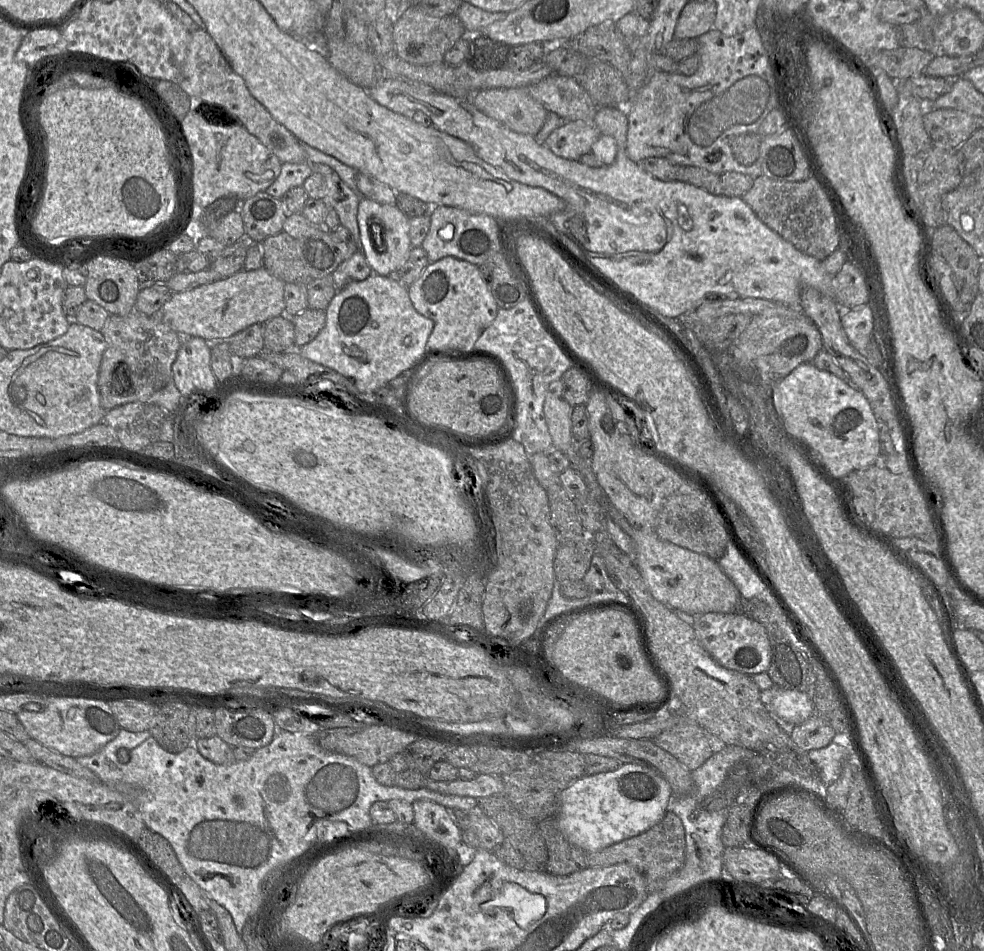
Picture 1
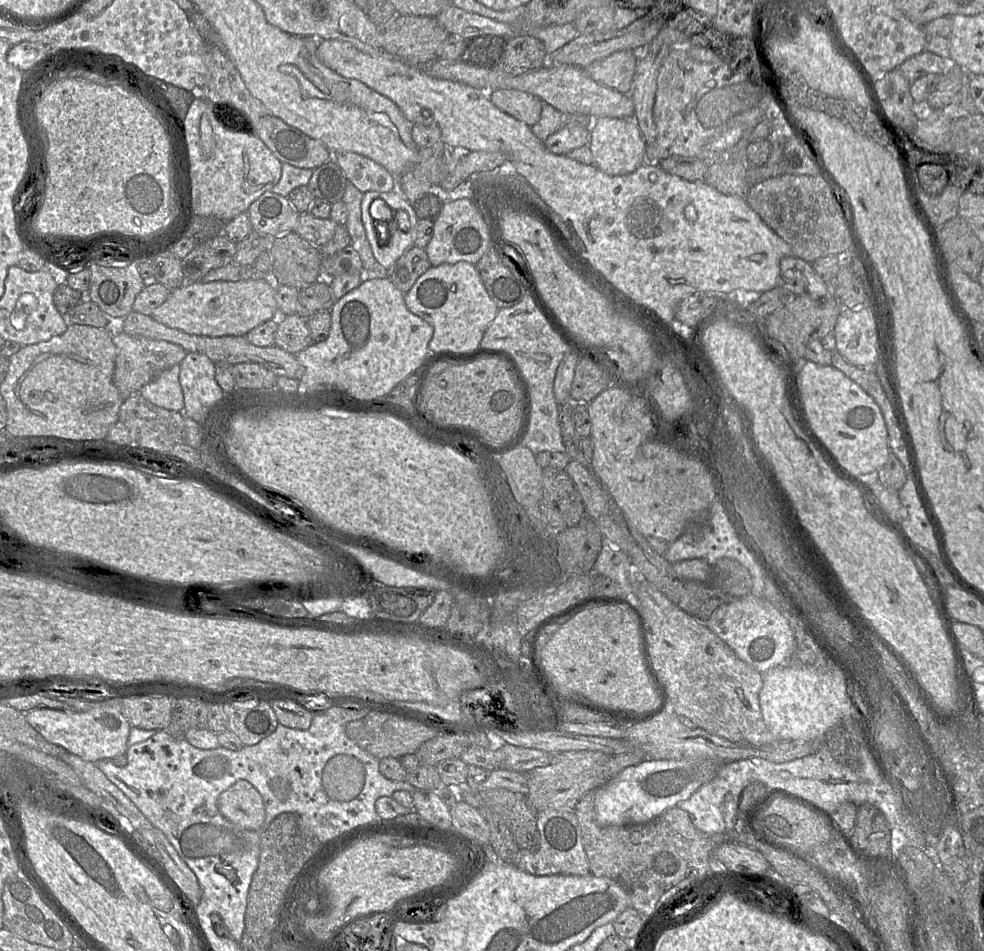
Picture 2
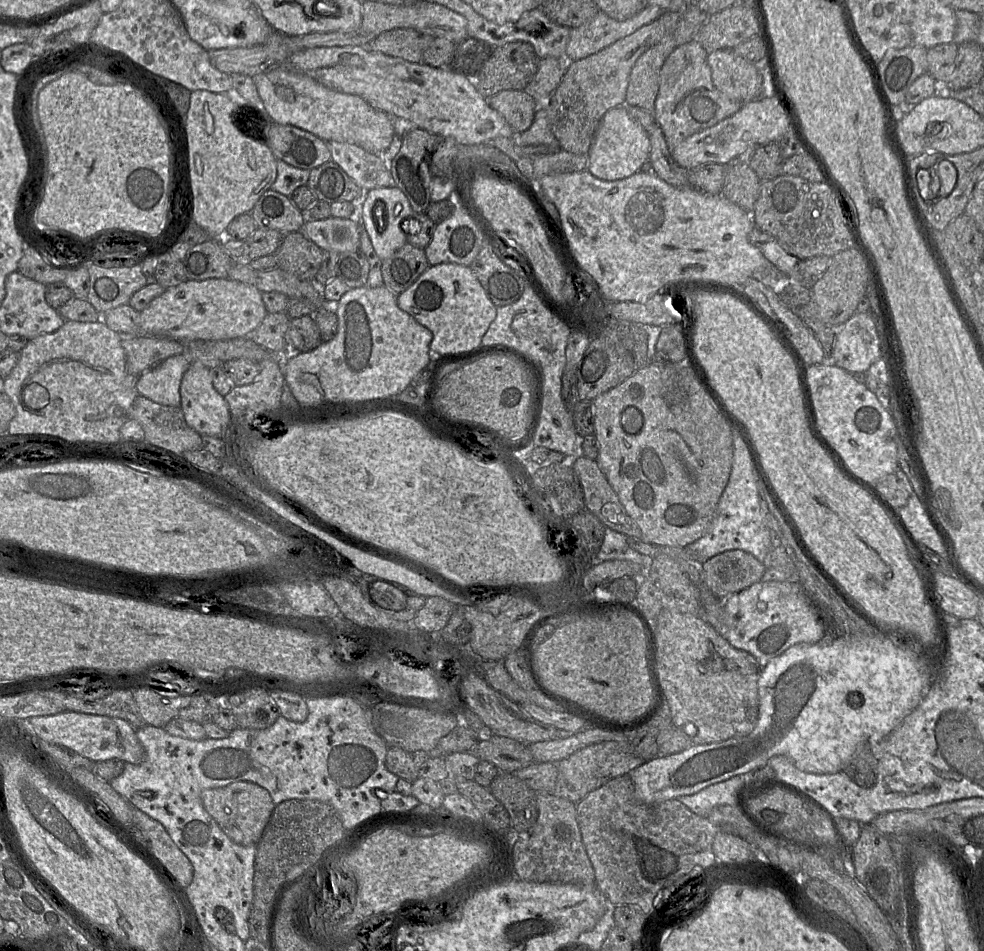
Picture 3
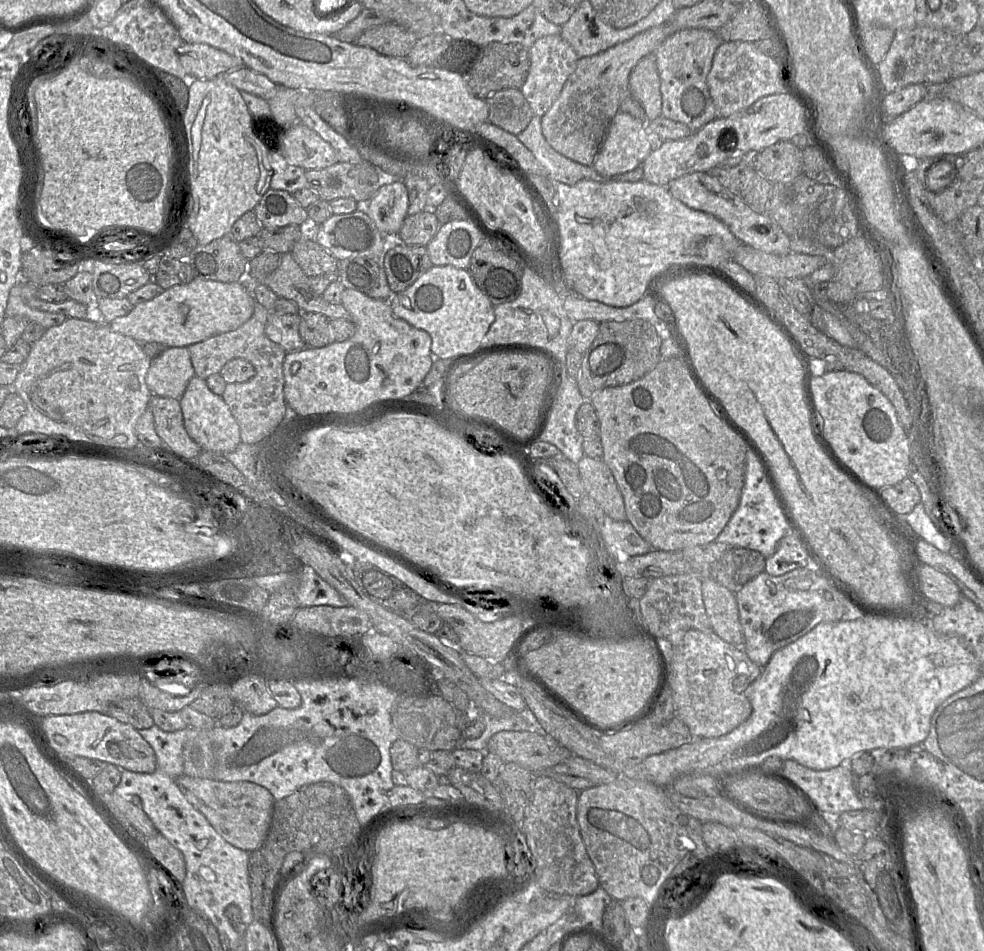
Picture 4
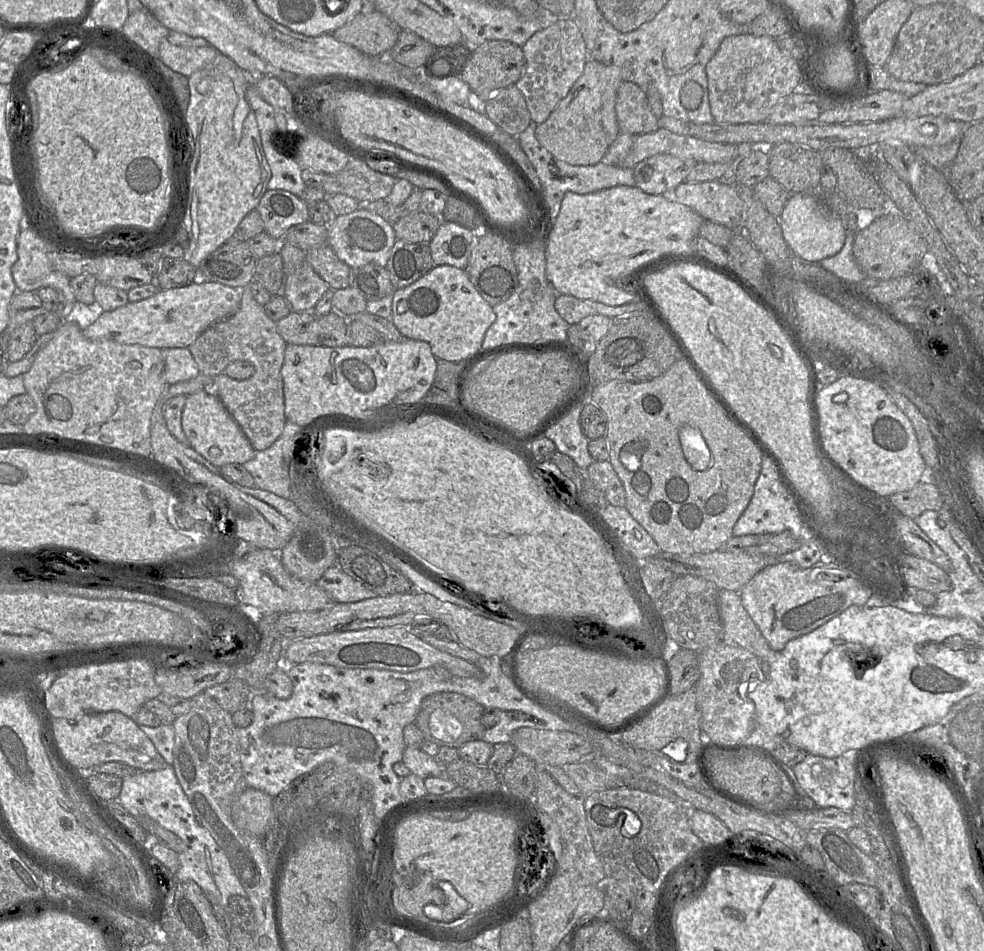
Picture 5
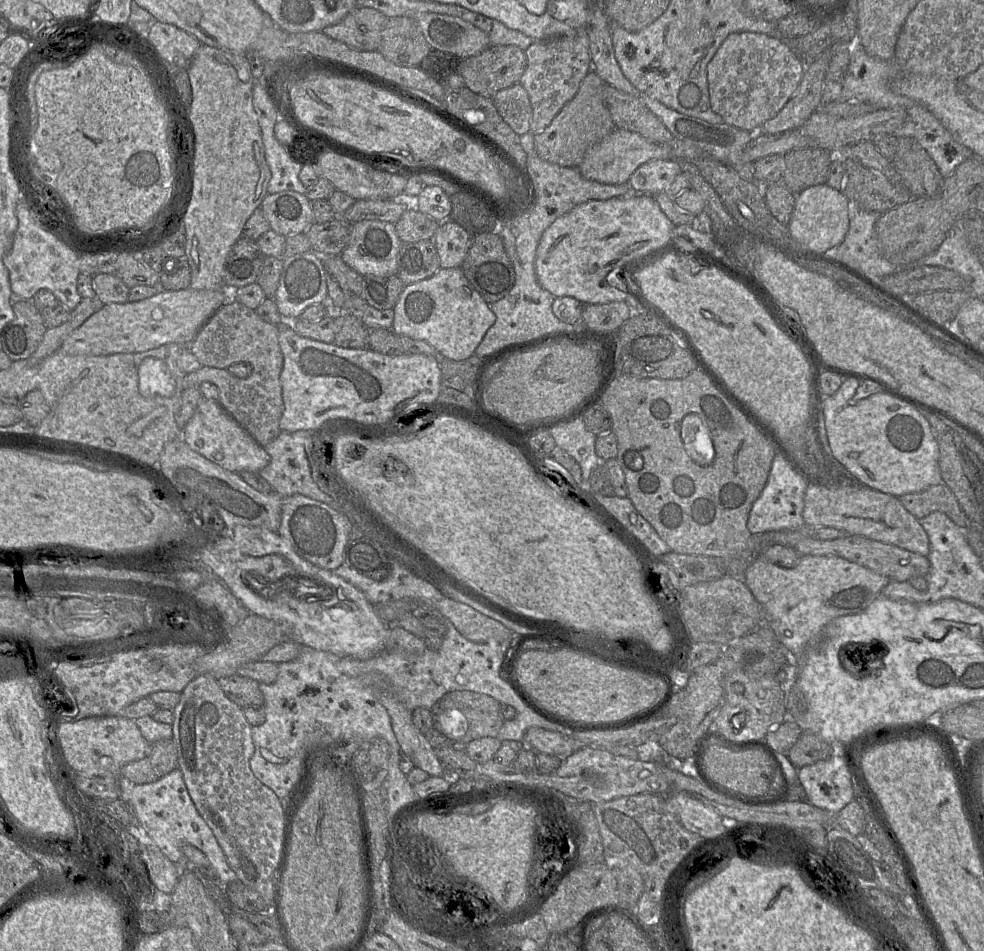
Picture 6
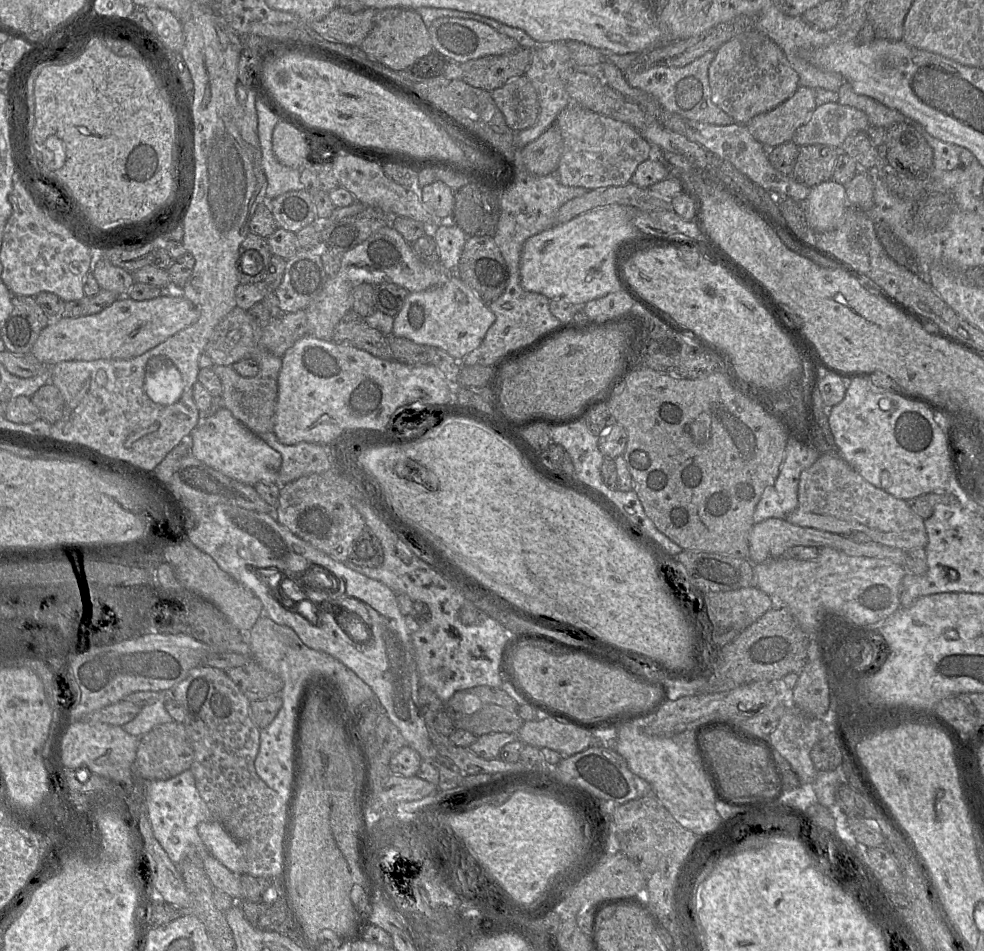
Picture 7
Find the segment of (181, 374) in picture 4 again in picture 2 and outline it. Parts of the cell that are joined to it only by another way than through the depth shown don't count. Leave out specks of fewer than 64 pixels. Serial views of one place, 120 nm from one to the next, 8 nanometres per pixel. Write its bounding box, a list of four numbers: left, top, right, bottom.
[140,366,184,411]

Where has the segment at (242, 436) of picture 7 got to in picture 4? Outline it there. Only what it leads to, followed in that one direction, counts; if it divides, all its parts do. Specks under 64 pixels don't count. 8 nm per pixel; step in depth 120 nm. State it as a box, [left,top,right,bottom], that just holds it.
[180,376,241,455]

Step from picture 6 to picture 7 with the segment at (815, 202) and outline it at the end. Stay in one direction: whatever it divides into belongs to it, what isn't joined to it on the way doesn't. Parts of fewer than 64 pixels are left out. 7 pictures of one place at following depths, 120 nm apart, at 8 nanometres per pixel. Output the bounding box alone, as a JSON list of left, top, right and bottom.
[804,179,848,232]

